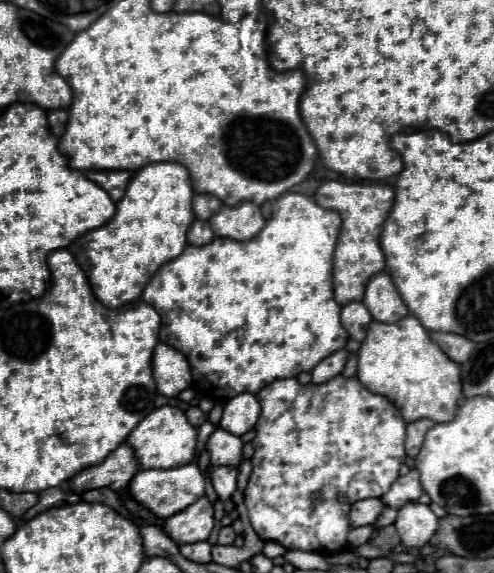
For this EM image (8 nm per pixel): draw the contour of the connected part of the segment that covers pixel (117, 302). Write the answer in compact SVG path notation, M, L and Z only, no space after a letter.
M154 162L130 178L116 214L104 226L86 232L68 246L84 270L94 296L108 308L120 308L140 298L158 266L176 258L186 246L186 230L194 220L192 186L186 168L176 162Z

